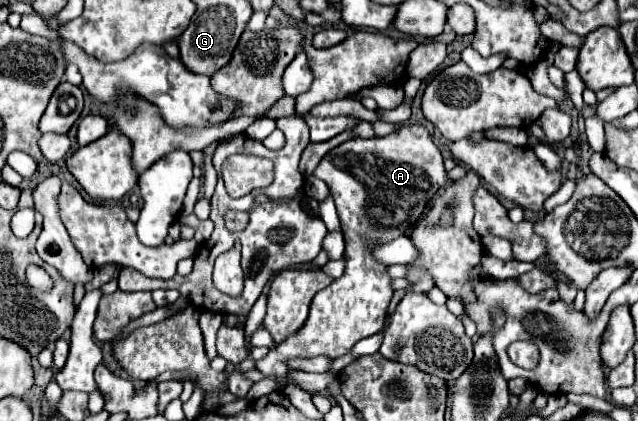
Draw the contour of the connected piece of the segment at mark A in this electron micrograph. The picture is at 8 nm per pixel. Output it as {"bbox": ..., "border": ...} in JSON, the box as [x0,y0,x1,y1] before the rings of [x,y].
{"bbox":[277,125,449,361],"border":[[[403,125],[399,131],[393,131],[385,137],[373,137],[373,139],[357,137],[357,139],[345,141],[337,145],[335,149],[331,149],[321,159],[313,175],[327,183],[337,207],[337,215],[343,225],[345,243],[347,243],[345,245],[345,273],[343,277],[335,279],[329,287],[325,287],[321,293],[317,293],[309,309],[309,317],[305,325],[297,333],[281,341],[281,345],[277,347],[281,349],[281,361],[289,357],[315,357],[315,355],[325,355],[325,357],[335,359],[335,357],[347,355],[357,341],[381,331],[389,301],[393,297],[393,289],[391,289],[391,277],[387,275],[385,265],[377,263],[371,257],[369,247],[377,243],[387,243],[405,235],[407,229],[411,229],[417,223],[417,219],[423,215],[431,197],[443,187],[443,183],[449,183],[445,175],[441,151],[437,149],[429,131],[423,125]]]}

